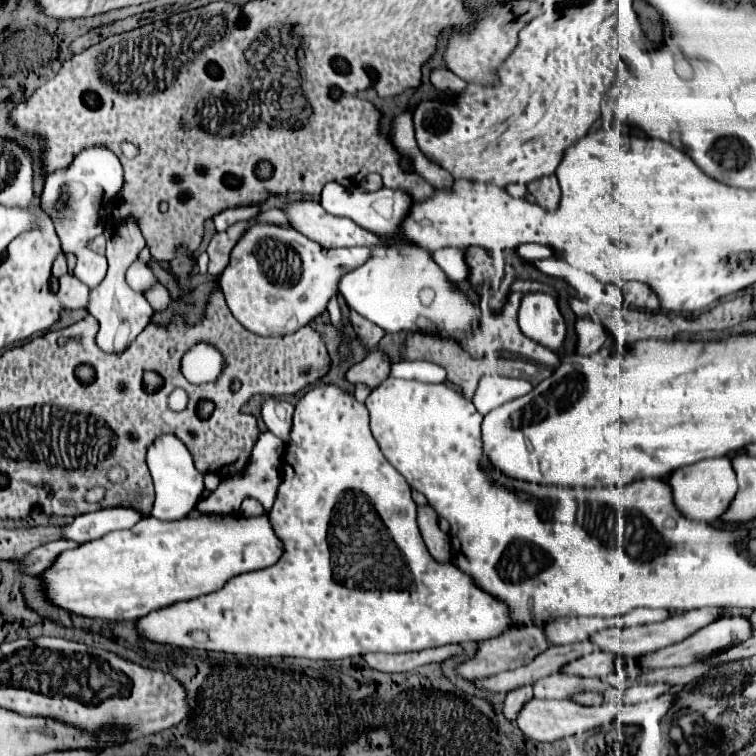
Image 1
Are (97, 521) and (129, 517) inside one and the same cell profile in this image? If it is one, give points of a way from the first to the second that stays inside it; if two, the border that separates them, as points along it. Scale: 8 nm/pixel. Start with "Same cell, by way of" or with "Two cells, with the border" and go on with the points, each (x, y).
Same cell, by way of (113, 515)

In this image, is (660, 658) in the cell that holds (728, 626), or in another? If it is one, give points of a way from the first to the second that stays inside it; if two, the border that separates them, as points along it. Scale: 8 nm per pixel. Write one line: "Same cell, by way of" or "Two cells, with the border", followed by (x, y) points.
Same cell, by way of (663, 655)

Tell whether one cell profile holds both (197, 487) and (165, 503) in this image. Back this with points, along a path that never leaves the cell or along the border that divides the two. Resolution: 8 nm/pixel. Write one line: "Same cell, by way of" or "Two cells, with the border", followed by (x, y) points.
Same cell, by way of (170, 483)

